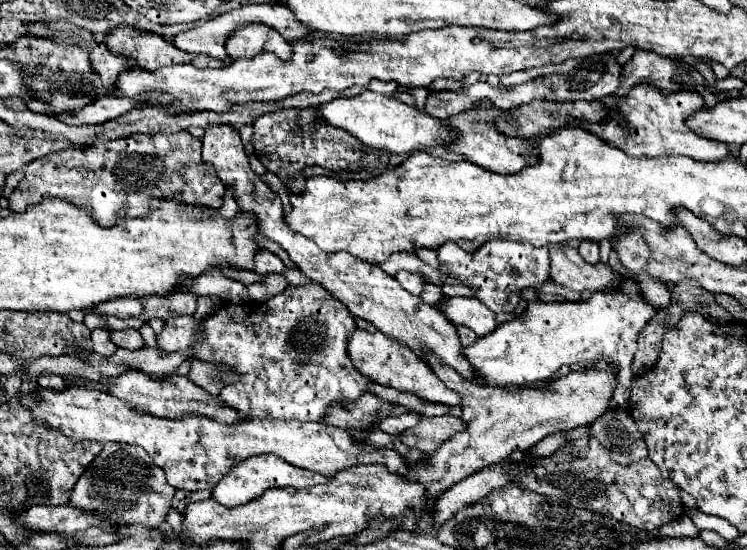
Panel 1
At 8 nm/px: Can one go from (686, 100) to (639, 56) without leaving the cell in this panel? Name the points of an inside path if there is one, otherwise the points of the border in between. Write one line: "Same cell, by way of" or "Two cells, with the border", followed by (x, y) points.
Two cells, with the border (614, 101), (627, 97), (634, 87), (641, 85), (653, 86), (654, 89), (660, 90), (661, 94), (664, 95), (682, 90)

